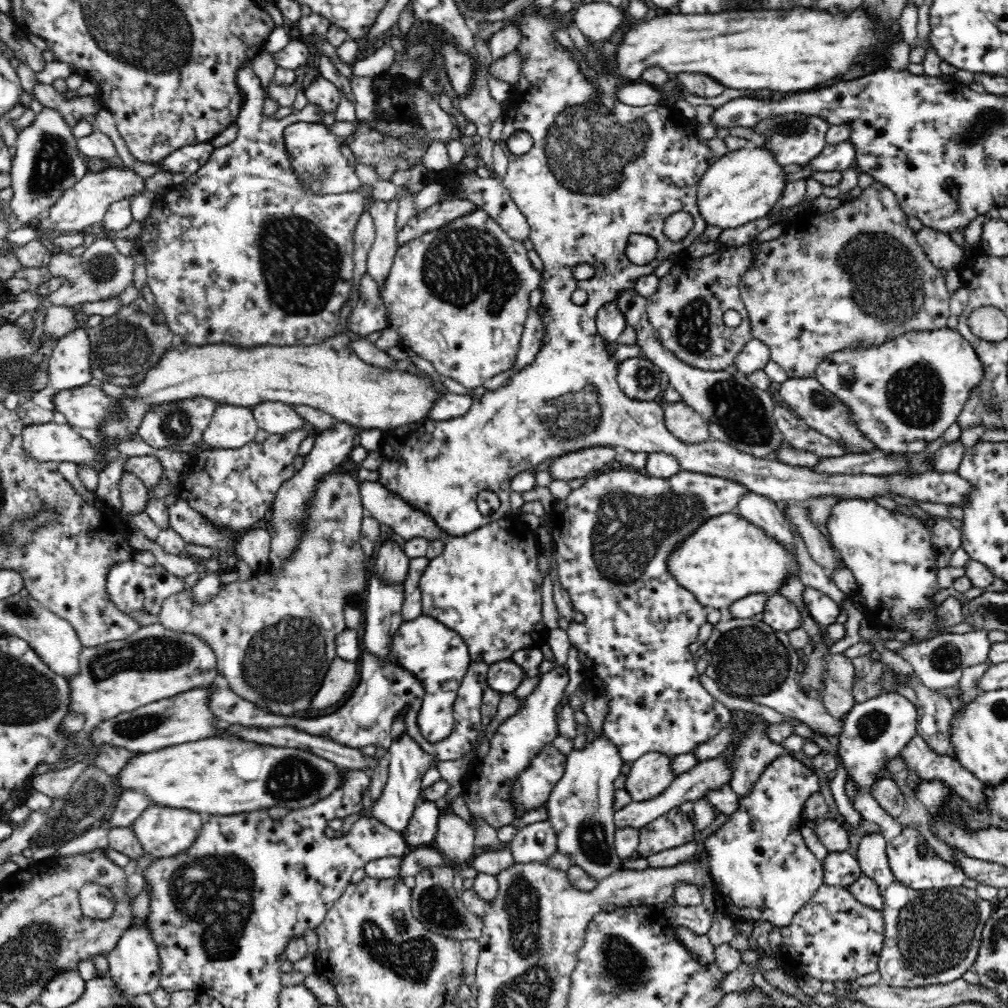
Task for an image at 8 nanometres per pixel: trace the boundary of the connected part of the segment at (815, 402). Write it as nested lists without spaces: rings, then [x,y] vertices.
[[[788,378],[780,386],[780,396],[784,403],[798,413],[814,430],[824,433],[843,444],[848,453],[872,453],[876,448],[874,443],[856,427],[850,419],[848,407],[842,403],[832,392],[828,392],[816,378]]]

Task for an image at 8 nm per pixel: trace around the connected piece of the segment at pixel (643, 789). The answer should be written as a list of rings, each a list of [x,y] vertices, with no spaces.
[[[647,752],[630,764],[625,789],[632,801],[642,802],[656,798],[676,778],[670,768],[671,758],[661,752]]]

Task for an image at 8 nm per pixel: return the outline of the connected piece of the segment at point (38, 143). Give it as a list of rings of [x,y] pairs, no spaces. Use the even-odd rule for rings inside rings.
[[[35,106],[36,118],[18,134],[12,150],[11,185],[14,191],[8,206],[18,222],[36,229],[40,214],[54,206],[68,188],[72,188],[88,171],[80,157],[77,138],[58,109]]]

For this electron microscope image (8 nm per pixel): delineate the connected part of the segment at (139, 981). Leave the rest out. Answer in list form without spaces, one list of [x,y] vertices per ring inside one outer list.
[[[142,921],[138,928],[132,924],[129,927],[116,947],[106,954],[110,977],[118,985],[120,995],[126,999],[134,995],[154,992],[160,985],[160,957],[158,957],[158,948],[153,941],[148,921]]]

